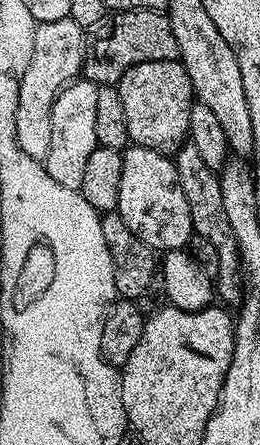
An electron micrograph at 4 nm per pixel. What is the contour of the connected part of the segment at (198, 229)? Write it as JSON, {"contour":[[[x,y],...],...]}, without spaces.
{"contour":[[[189,143],[173,154],[172,160],[176,167],[176,175],[180,179],[180,187],[184,191],[184,199],[188,199],[188,215],[192,215],[194,233],[208,239],[208,243],[216,247],[216,255],[220,255],[220,267],[216,278],[217,300],[226,307],[241,306],[244,300],[242,260],[238,254],[238,244],[236,235],[232,231],[232,223],[228,223],[228,214],[224,211],[221,176],[215,169],[208,167],[208,163],[204,163],[200,151],[196,151],[196,147]]]}

